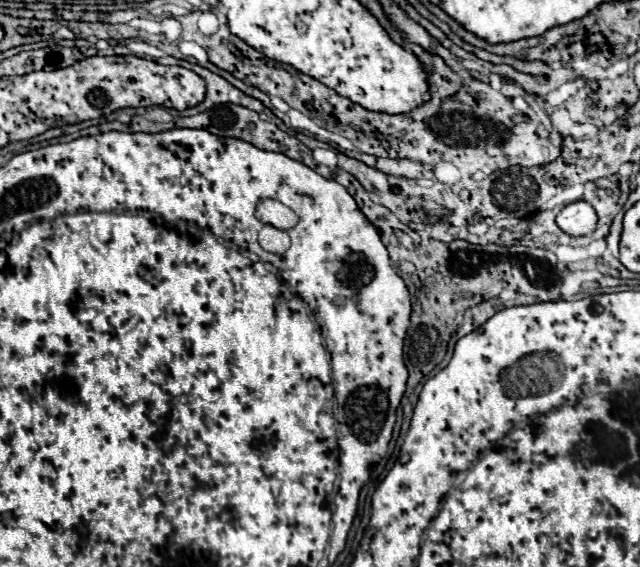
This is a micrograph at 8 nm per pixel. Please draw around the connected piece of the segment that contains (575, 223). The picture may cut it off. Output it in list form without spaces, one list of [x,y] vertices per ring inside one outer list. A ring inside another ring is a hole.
[[[574,201],[568,203],[556,217],[556,223],[562,231],[570,233],[570,235],[590,235],[596,229],[598,217],[596,211],[590,203],[586,201]]]

